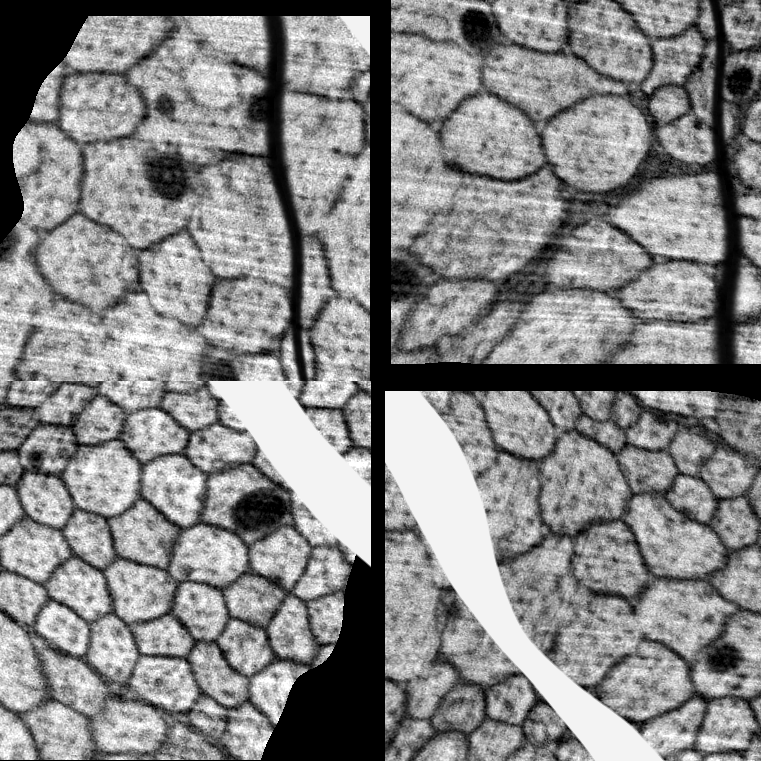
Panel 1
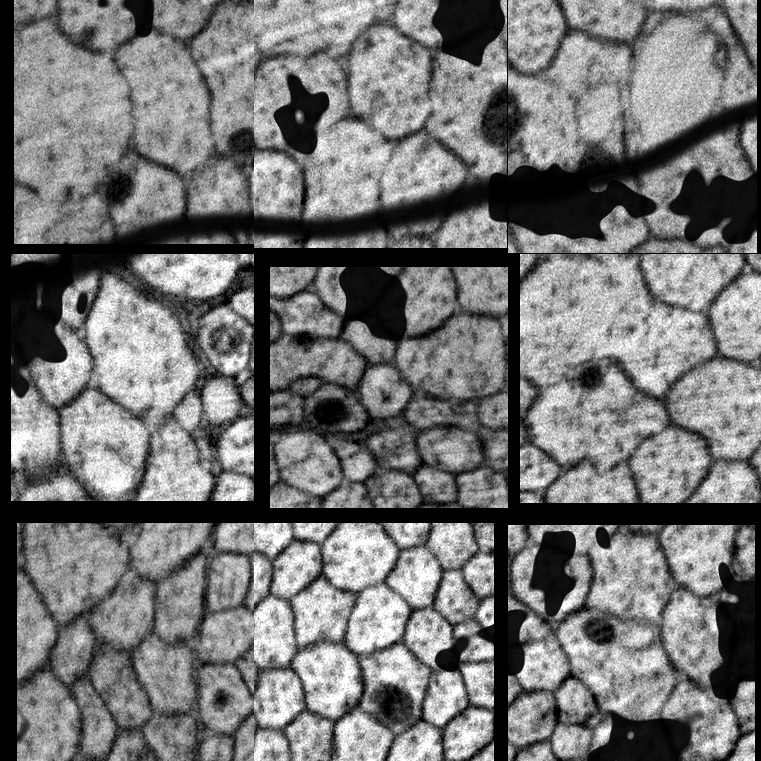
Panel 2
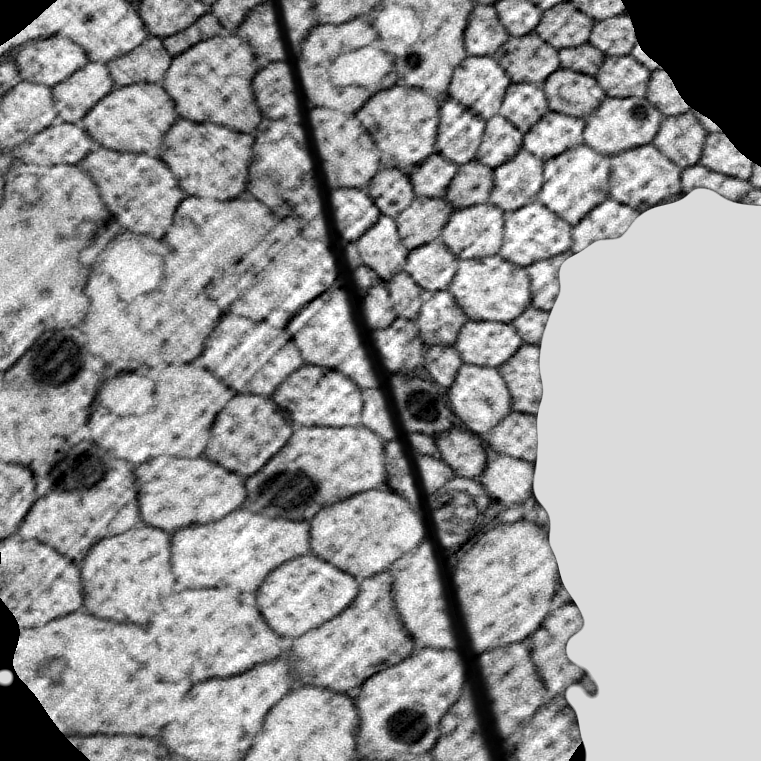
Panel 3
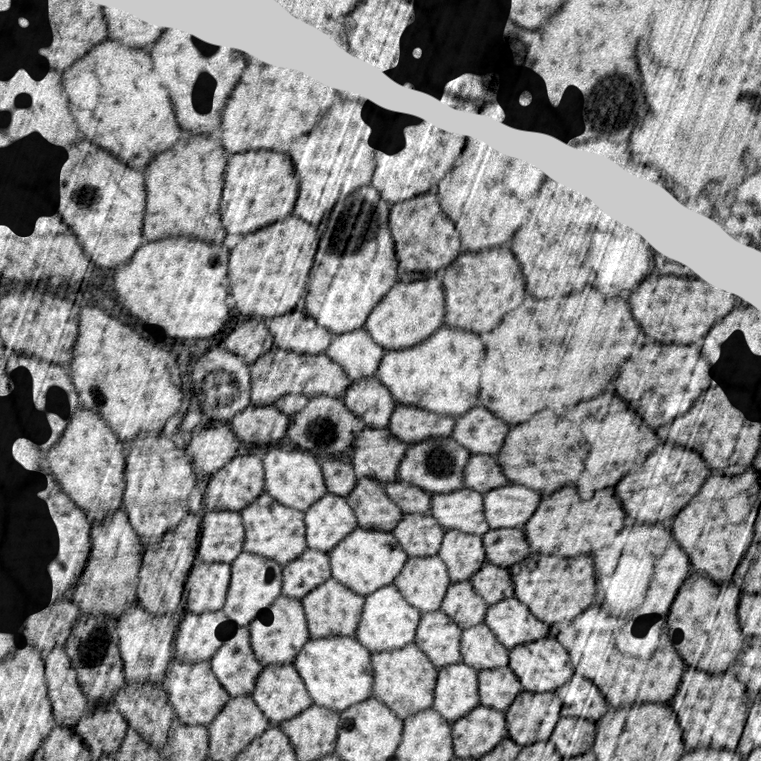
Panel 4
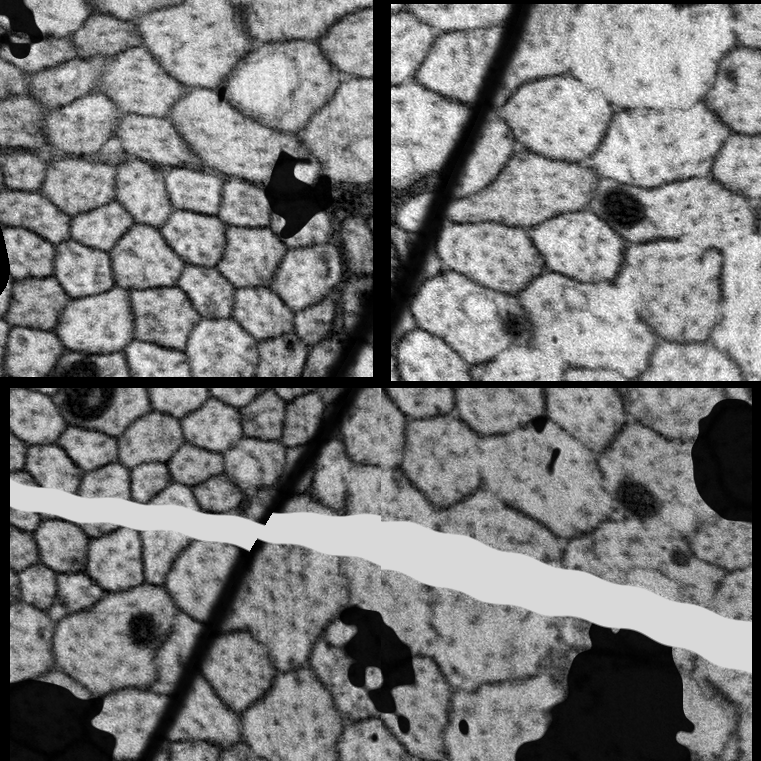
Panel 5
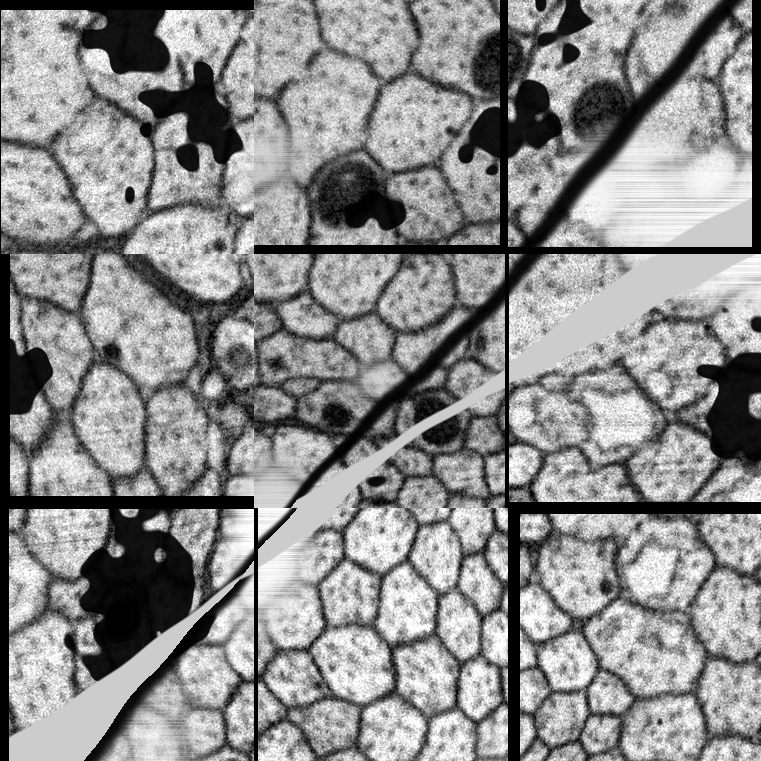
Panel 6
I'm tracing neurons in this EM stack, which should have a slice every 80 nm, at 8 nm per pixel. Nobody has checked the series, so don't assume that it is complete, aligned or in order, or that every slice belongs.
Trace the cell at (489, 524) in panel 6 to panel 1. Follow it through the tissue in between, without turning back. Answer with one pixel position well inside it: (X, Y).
(137, 384)

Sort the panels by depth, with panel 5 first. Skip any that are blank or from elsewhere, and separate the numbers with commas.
5, 1, 2, 3, 4, 6

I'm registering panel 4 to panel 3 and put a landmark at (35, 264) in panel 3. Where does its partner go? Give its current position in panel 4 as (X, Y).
(703, 144)

